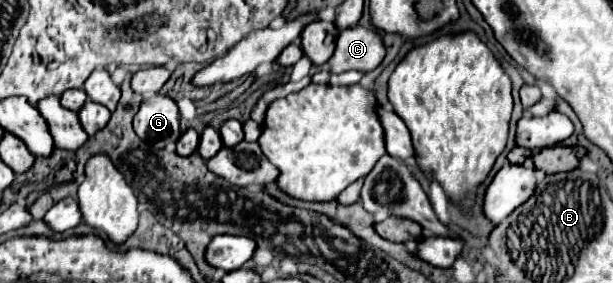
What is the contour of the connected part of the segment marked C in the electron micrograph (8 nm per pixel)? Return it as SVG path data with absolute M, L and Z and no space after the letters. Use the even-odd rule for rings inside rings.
M353 26L337 36L335 54L329 58L329 72L341 74L347 70L371 72L385 56L385 46L377 30Z

